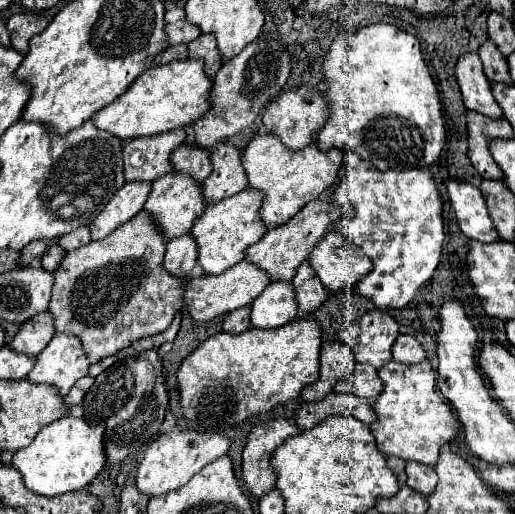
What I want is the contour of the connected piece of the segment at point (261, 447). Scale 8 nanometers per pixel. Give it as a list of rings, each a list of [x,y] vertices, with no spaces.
[[[271,418],[251,430],[243,448],[243,480],[253,496],[261,498],[275,486],[277,472],[271,468],[271,456],[285,438],[299,432],[301,428],[291,418]]]

